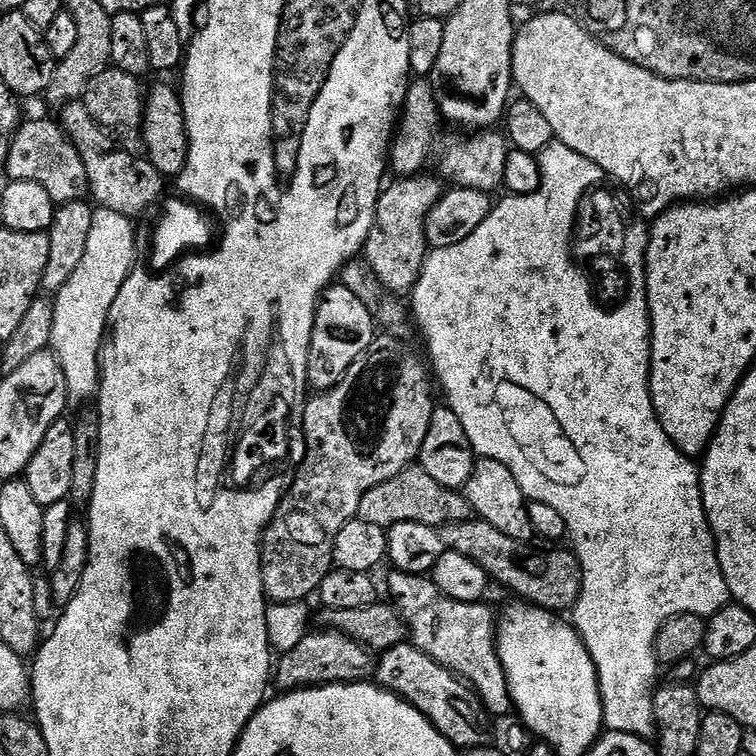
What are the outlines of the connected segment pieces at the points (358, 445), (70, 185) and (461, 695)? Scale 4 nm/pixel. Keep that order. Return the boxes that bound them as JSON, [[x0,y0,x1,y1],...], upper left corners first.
[[260,335,434,604],[6,119,90,206],[374,642,494,750]]

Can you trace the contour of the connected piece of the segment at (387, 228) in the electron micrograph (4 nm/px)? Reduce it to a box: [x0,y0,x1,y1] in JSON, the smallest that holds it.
[362,174,442,294]

